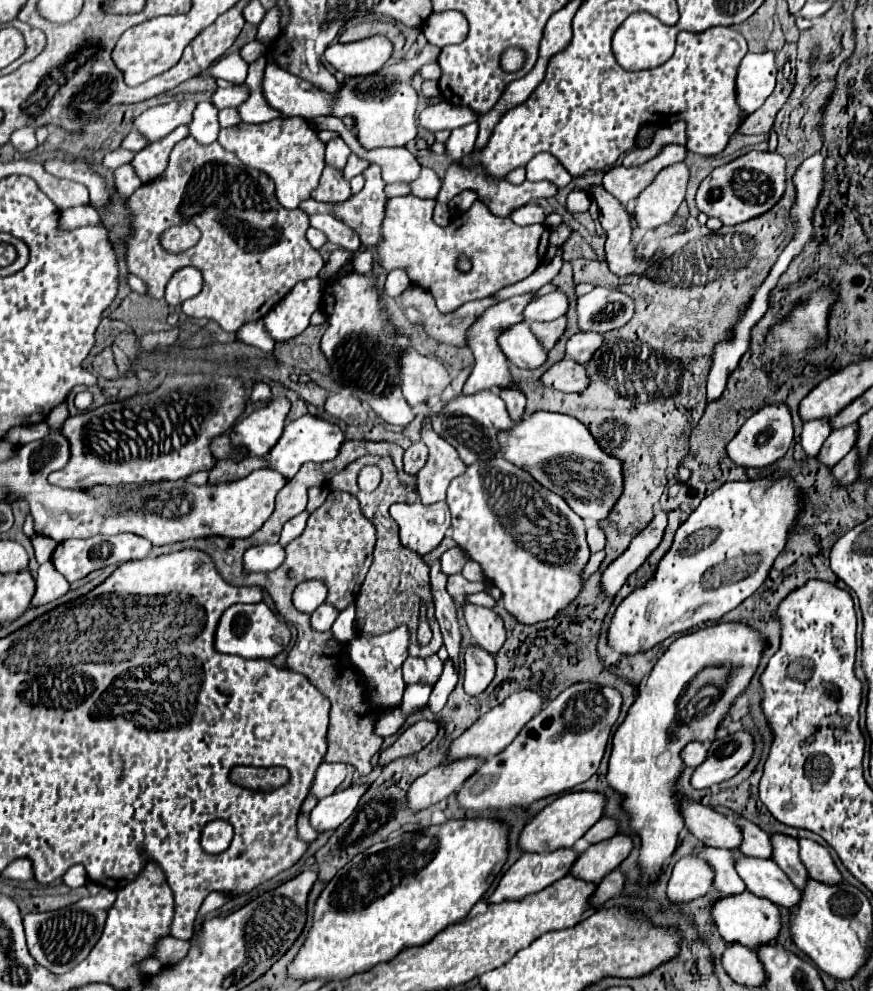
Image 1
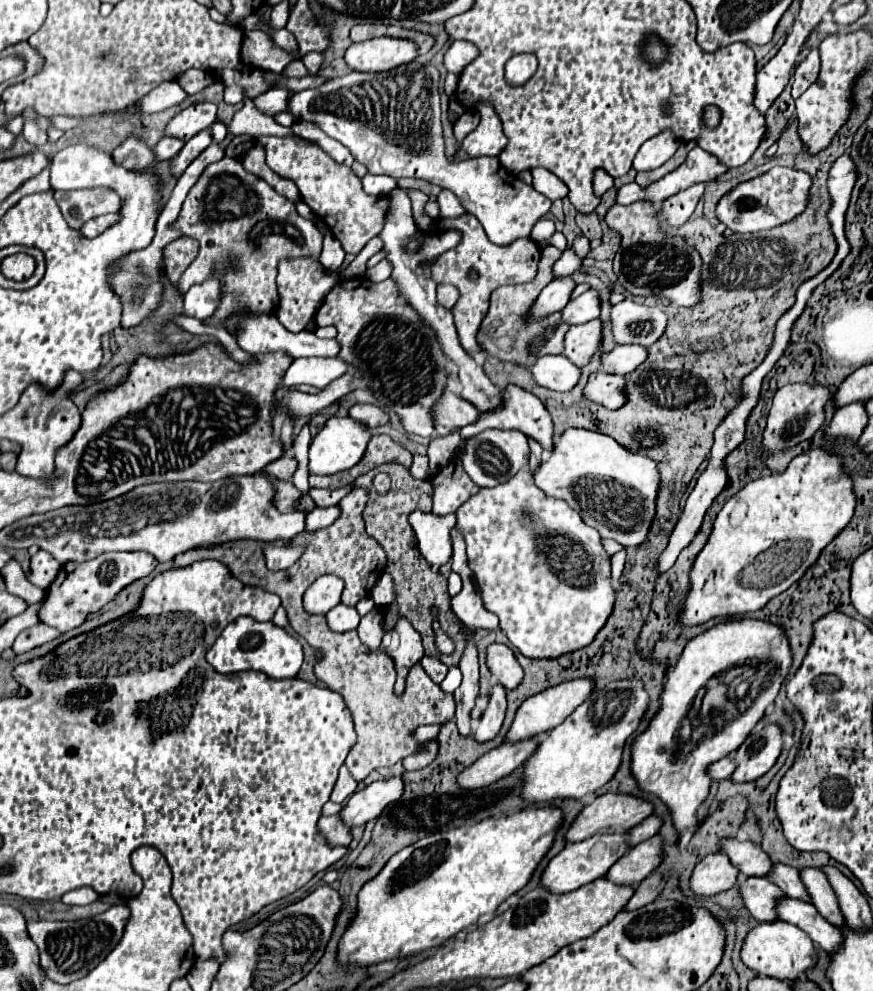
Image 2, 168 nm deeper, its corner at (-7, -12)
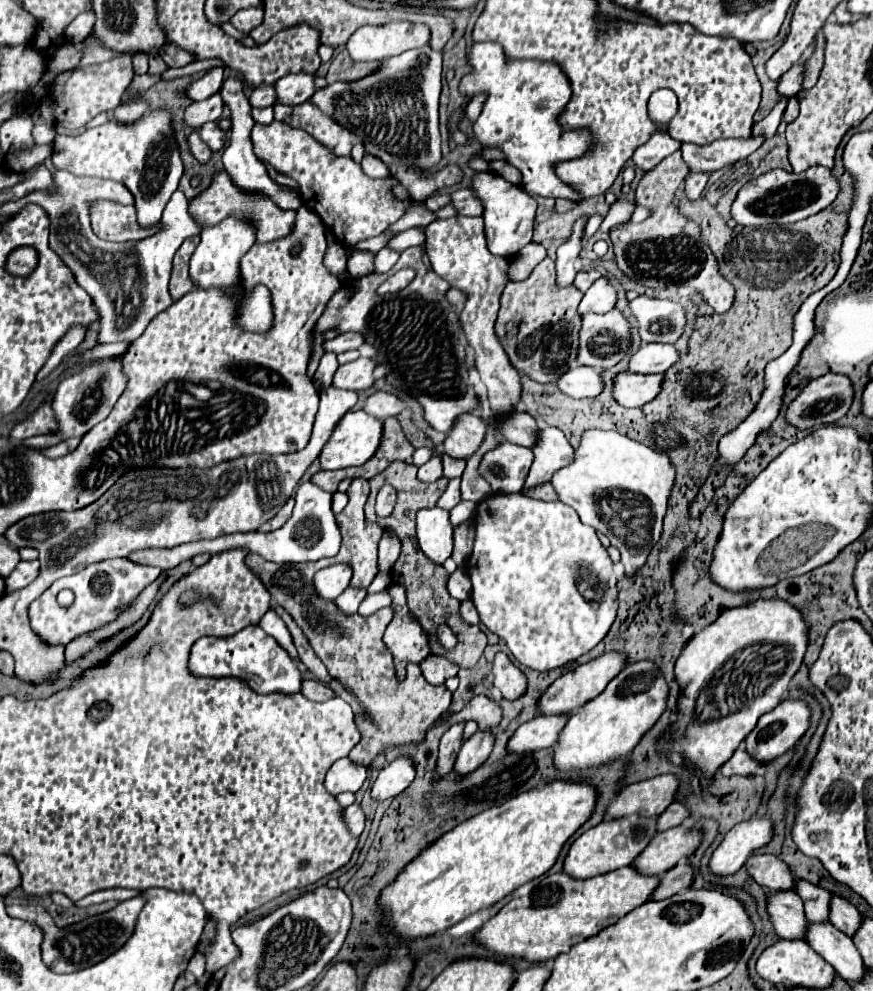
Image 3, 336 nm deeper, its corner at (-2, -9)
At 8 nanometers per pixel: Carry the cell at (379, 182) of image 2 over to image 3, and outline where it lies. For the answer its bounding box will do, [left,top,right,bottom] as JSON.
[362,153,392,179]

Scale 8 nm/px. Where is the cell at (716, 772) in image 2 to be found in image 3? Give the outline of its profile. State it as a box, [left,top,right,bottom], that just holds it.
[720,747,758,777]

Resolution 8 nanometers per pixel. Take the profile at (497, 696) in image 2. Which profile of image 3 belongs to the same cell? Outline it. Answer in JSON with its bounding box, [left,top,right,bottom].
[454,729,494,775]

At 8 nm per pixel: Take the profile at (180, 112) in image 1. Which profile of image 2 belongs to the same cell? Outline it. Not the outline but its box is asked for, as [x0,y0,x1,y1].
[165,102,217,140]

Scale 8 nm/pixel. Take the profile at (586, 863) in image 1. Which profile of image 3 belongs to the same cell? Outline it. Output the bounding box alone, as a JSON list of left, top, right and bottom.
[632,825,700,875]

